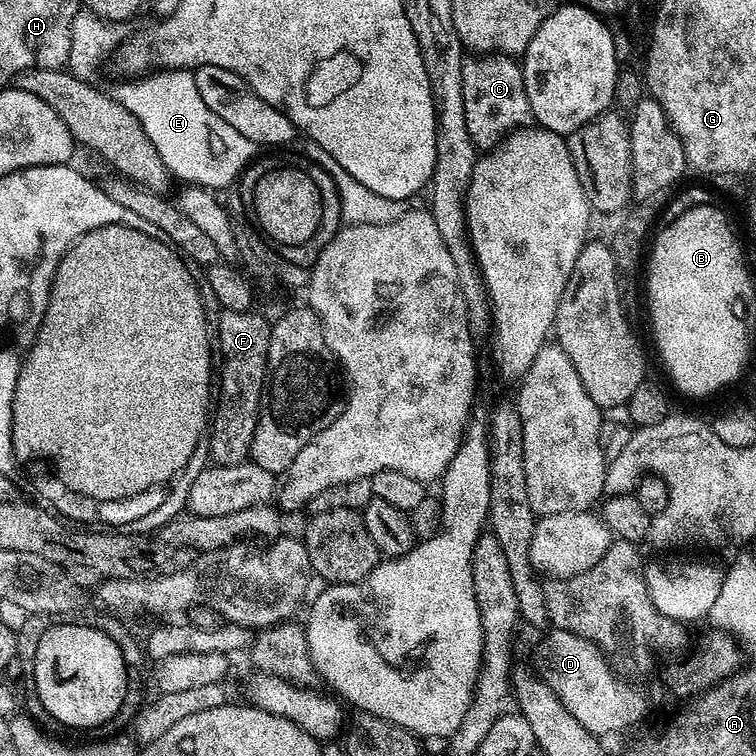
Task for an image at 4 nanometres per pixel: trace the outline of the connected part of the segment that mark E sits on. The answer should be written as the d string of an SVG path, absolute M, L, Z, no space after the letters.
M156 70L143 78L133 80L136 80L133 84L124 84L115 90L114 97L126 110L130 110L130 114L138 118L146 138L150 138L154 150L158 150L162 162L175 179L177 176L180 180L188 180L184 182L189 185L209 190L228 188L232 183L233 187L241 179L242 173L254 159L252 153L254 145L250 142L250 138L242 138L242 134L234 130L234 126L222 122L222 118L218 118L218 114L214 114L214 110L210 110L210 106L202 102L202 94L198 94L196 77L191 71Z

